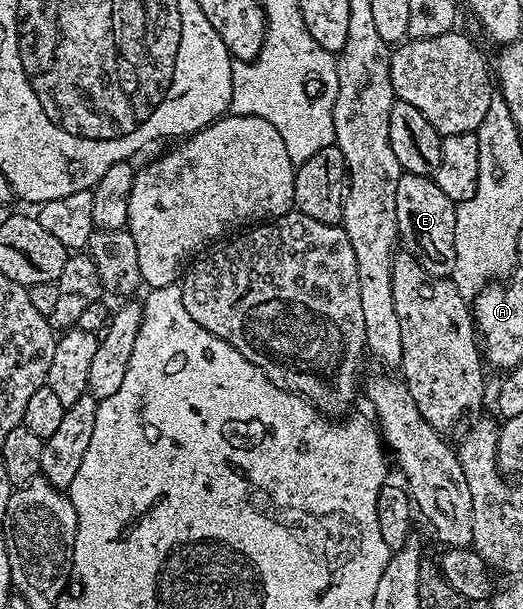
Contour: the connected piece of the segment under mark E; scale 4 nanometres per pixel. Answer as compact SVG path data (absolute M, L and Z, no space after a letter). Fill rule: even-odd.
M404 173L403 178L397 183L397 227L399 228L398 240L401 242L402 248L406 252L413 255L413 259L417 259L417 263L421 267L425 267L425 271L431 277L450 278L451 272L455 269L455 210L456 202L449 199L449 195L445 195L445 191L441 191L441 187L437 187L434 176L422 177L421 175L413 175L412 173Z

